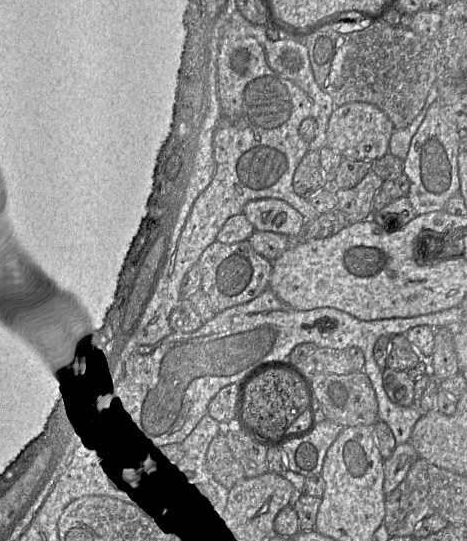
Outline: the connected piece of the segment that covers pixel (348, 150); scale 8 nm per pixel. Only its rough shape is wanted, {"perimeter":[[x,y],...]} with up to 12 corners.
{"perimeter":[[375,105],[334,109],[326,146],[344,159],[389,153],[391,120]]}

